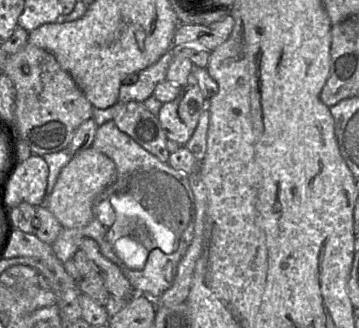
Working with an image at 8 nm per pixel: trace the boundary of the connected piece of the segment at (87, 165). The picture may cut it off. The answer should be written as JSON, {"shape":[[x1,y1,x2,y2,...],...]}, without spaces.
{"shape":[[89,118,76,129,71,142,65,148,74,156,61,170,52,193,46,196,43,204,56,217,63,228,76,229,87,226,94,219,94,207,97,201,103,196,116,176,114,162,91,146,98,127,98,124,92,118]]}

